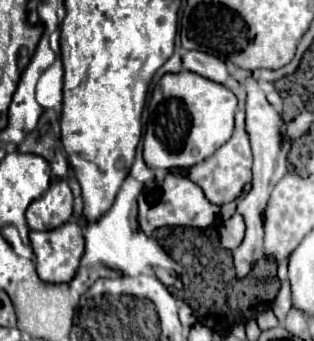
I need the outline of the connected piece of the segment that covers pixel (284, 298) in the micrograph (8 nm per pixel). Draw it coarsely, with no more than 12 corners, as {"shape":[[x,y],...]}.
{"shape":[[288,279],[282,283],[272,311],[284,321],[292,307],[292,293]]}

